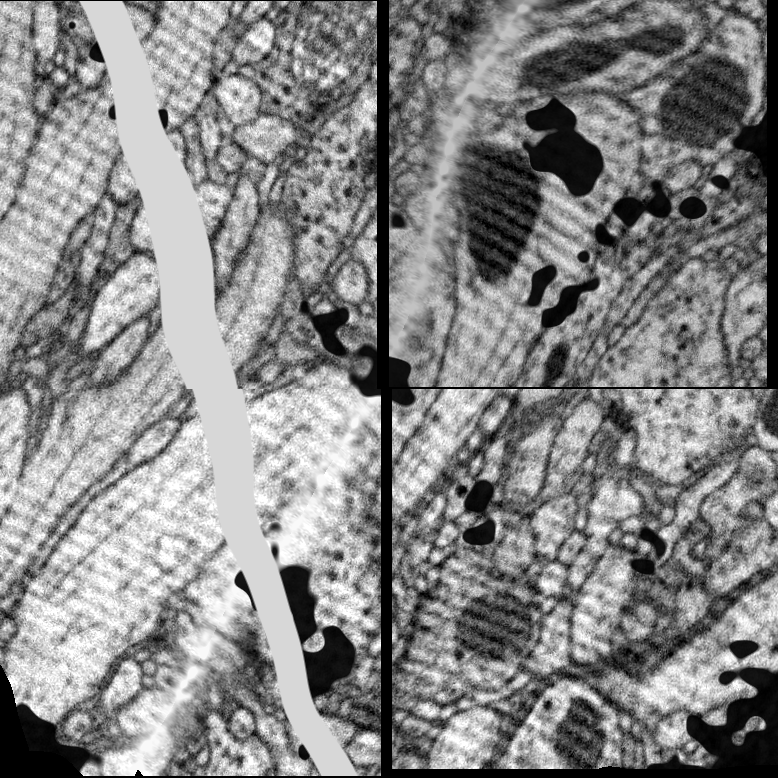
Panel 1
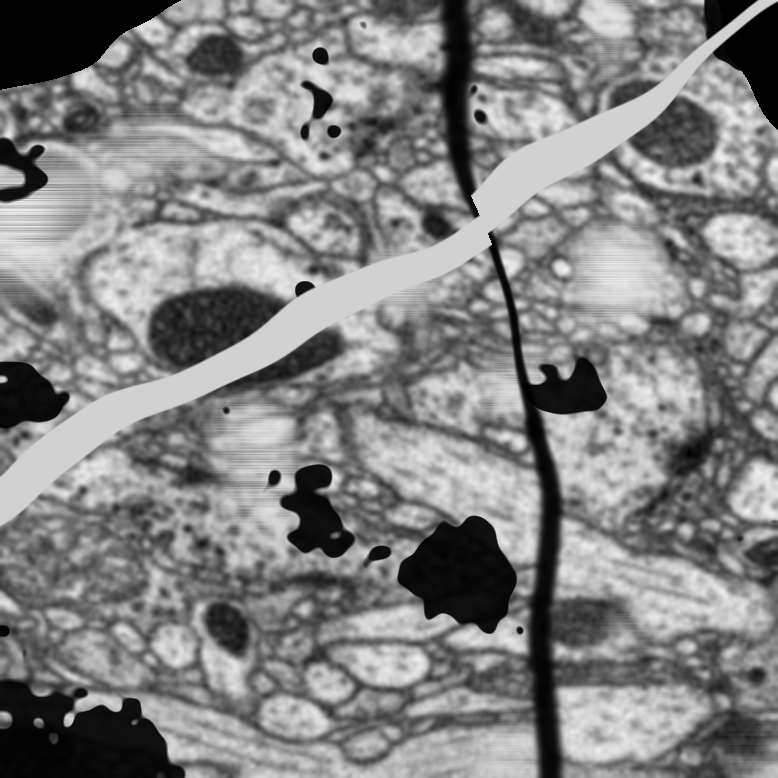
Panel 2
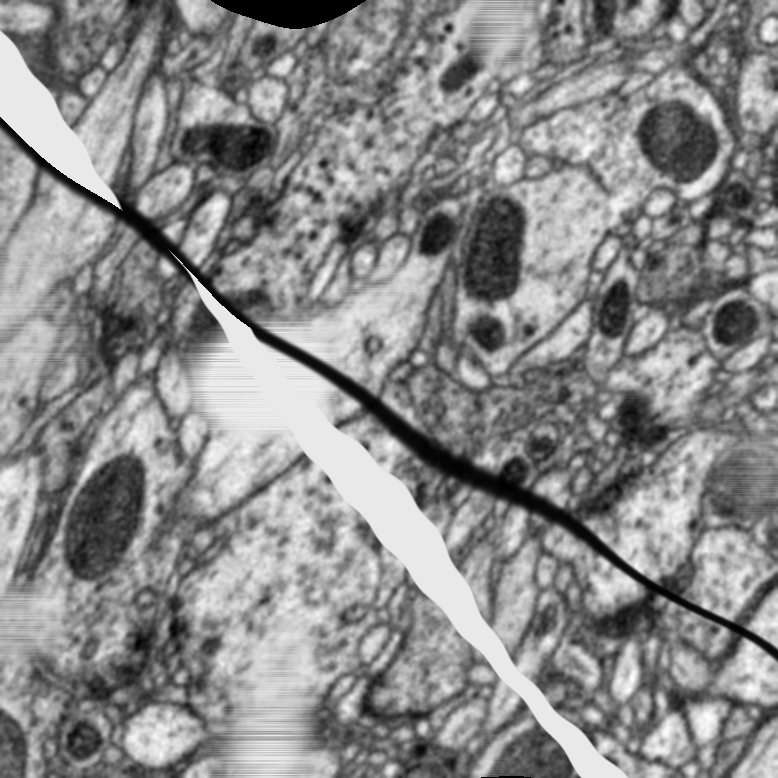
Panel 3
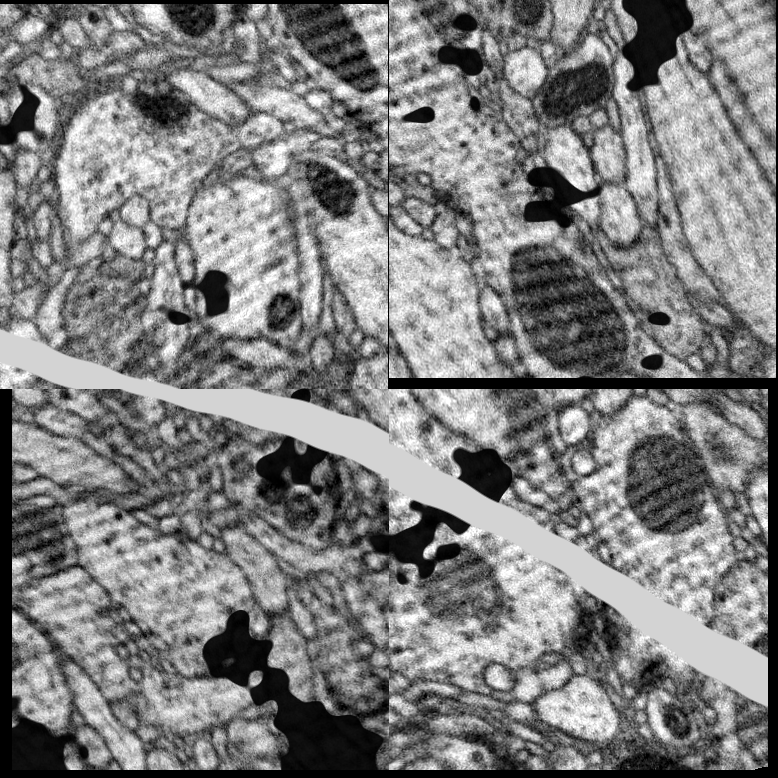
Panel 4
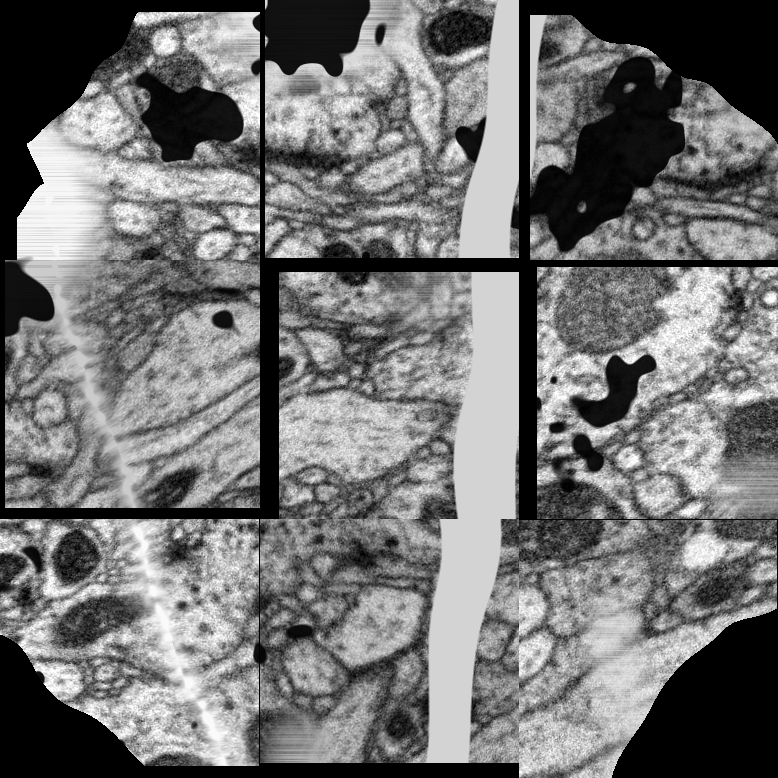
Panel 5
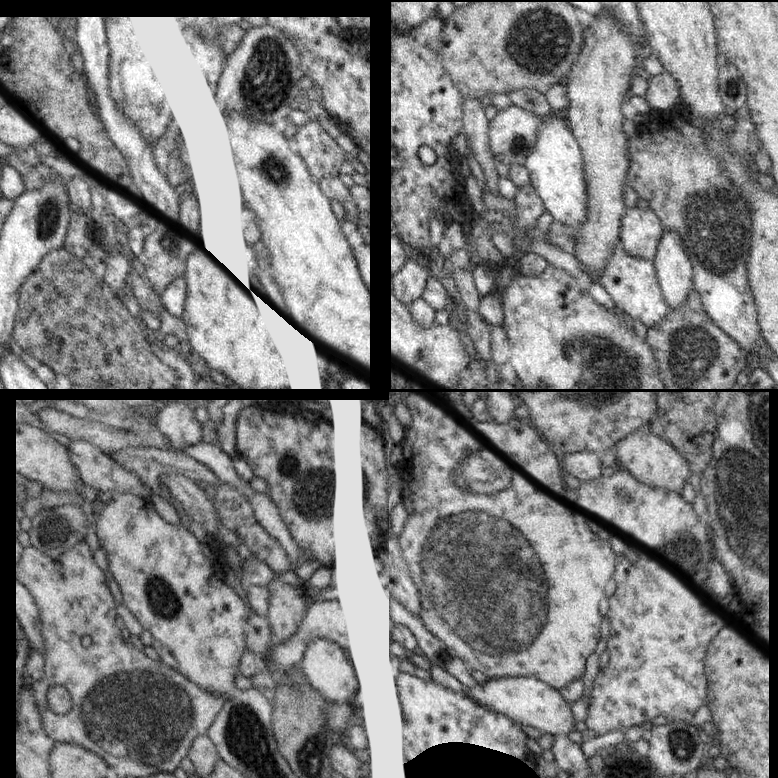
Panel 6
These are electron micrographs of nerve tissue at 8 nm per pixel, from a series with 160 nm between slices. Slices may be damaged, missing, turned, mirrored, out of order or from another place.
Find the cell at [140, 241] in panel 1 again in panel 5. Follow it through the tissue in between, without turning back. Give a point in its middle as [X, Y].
[511, 598]

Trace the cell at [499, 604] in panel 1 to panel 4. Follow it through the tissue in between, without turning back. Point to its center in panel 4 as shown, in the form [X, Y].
[355, 689]

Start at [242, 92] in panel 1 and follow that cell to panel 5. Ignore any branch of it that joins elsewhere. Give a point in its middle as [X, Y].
[310, 667]

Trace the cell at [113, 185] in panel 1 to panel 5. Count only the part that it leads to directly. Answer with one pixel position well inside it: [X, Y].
[490, 642]

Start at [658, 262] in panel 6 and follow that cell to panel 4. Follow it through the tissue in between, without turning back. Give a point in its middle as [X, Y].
[641, 180]

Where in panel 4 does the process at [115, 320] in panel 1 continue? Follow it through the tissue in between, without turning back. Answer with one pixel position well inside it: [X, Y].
[570, 163]

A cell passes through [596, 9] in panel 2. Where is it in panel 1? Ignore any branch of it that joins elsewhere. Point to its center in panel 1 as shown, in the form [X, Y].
[674, 732]

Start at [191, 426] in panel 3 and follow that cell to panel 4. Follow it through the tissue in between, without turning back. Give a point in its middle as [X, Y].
[573, 425]

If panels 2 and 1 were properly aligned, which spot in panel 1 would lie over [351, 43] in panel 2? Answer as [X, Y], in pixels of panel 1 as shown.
[719, 416]

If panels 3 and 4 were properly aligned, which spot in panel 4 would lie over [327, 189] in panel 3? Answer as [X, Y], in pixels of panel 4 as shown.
[473, 153]

